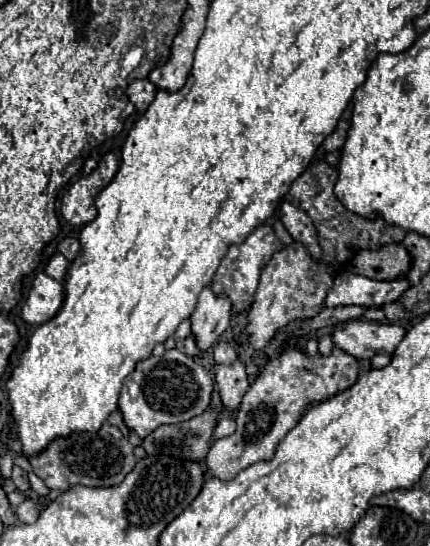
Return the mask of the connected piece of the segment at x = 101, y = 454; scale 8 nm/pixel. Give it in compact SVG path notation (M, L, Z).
M103 423L99 431L77 431L69 437L53 439L39 455L29 457L33 473L45 481L49 489L67 491L73 485L87 487L111 487L119 485L127 473L133 471L137 459L133 455L133 445L129 439L109 423Z

